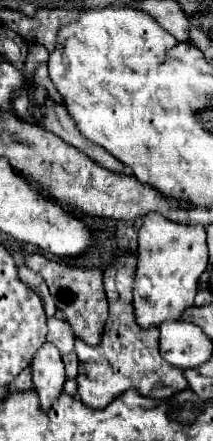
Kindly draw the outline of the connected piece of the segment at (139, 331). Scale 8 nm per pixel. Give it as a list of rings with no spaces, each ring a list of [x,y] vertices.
[[[125,251],[121,255],[115,255],[103,271],[103,283],[109,301],[109,317],[101,335],[101,343],[97,347],[91,347],[81,339],[75,339],[75,353],[79,359],[77,395],[85,405],[93,409],[103,409],[127,389],[137,389],[141,395],[149,395],[155,399],[167,399],[173,393],[183,391],[187,387],[183,371],[169,365],[159,353],[159,329],[157,327],[143,329],[135,321],[131,295],[135,263],[137,263],[135,253]]]

